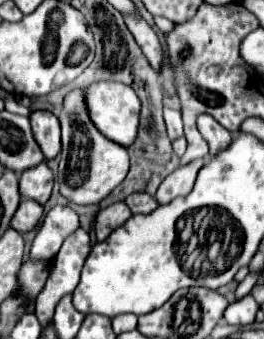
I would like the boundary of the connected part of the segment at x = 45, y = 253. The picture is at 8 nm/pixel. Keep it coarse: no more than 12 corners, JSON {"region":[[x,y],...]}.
{"region":[[69,206],[43,218],[31,258],[53,258],[63,240],[79,228]]}

